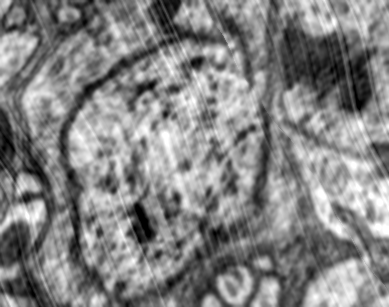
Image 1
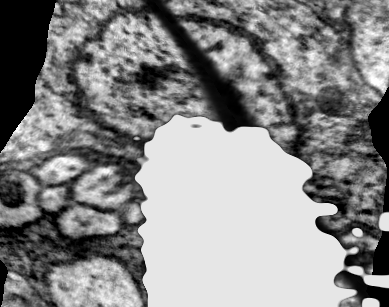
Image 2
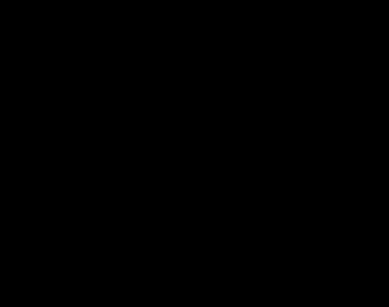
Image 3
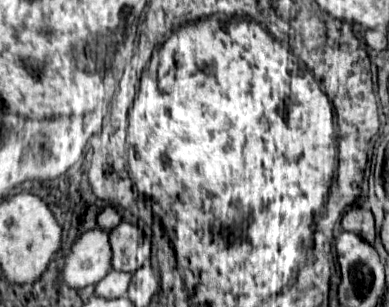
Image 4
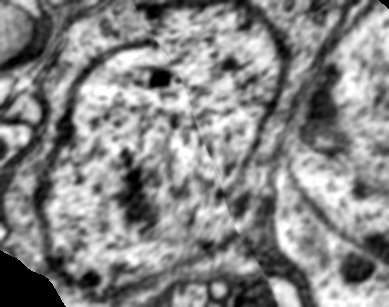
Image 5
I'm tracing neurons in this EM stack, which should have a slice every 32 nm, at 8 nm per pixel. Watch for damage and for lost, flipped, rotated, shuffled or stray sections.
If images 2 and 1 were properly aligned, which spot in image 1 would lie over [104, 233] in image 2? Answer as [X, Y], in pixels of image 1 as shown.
[281, 295]

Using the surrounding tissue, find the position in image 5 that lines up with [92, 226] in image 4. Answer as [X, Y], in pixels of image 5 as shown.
[225, 301]

